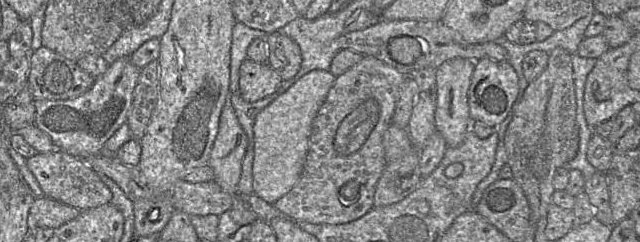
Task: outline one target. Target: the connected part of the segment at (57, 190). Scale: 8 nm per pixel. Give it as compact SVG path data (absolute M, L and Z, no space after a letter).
M60 149L49 153L38 153L27 159L27 167L40 185L43 196L57 200L80 211L110 203L112 193L98 173L84 159L74 157Z

